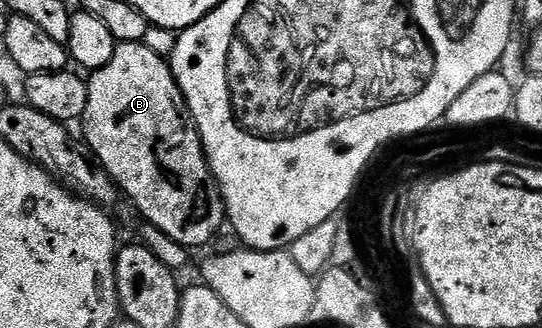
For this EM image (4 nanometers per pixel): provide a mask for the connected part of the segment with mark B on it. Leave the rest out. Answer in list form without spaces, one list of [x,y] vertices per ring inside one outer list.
[[[116,43],[113,58],[90,73],[87,93],[89,102],[85,102],[81,121],[82,139],[91,149],[99,167],[111,175],[120,193],[135,203],[136,210],[143,215],[146,223],[173,238],[173,242],[184,244],[188,250],[209,243],[218,234],[219,227],[222,224],[224,227],[227,208],[170,63],[149,50],[145,43]]]

